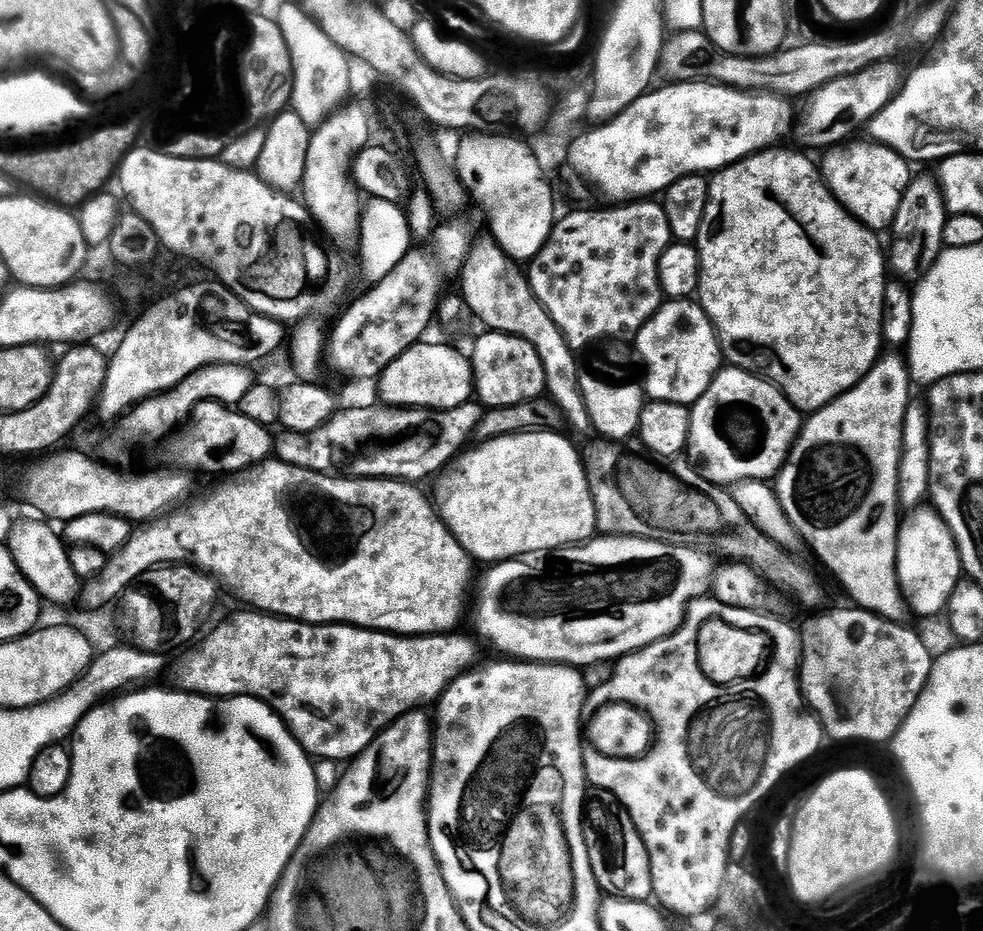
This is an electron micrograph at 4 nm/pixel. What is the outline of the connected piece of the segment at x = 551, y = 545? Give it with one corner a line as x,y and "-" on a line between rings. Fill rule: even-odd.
539,430
534,432
516,432
513,436
498,436
485,439
483,442
480,442
477,448
471,448
469,447
463,454
456,456
451,467
439,477
439,479
441,478
440,492
444,497
441,498
440,504
438,500
438,515
443,520
444,525
452,531
452,537
466,549
473,561
492,560
488,562
503,562
517,558
532,558
535,552
551,554
557,548
567,548
583,544
597,535
596,504
592,501
590,478
584,471
584,462
581,453
579,451
576,453
575,446
564,437
564,434
560,432
542,432

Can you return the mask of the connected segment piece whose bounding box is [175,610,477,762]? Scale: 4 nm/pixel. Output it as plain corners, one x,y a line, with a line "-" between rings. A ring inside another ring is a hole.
240,610
237,616
224,620
204,641
201,639
176,664
175,687
181,692
191,692
197,696
213,698
231,698
233,696
252,696
263,704
268,704
280,715
281,720
292,730
298,743
304,751
313,758
320,760
334,760
337,762
351,762
361,756
377,736
389,728
395,720
401,720
407,712
423,709
424,704
439,701
444,692
454,681
477,663
476,644
457,634
433,634
430,636
397,636
391,632
377,632
367,628
354,628
350,624
306,624
303,620
289,620
283,616
265,614
259,610

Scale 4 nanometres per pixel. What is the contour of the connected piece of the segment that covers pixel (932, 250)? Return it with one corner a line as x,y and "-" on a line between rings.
917,175
908,183
902,202
898,206
896,220
890,229
896,235
896,241
890,248
890,268
904,282
916,282
924,273
932,269
933,262
944,248
942,230
949,218
949,211
944,207
944,193
940,190
937,177

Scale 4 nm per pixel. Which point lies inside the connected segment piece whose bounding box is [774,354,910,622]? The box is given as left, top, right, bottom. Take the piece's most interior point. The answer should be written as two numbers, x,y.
849,466

